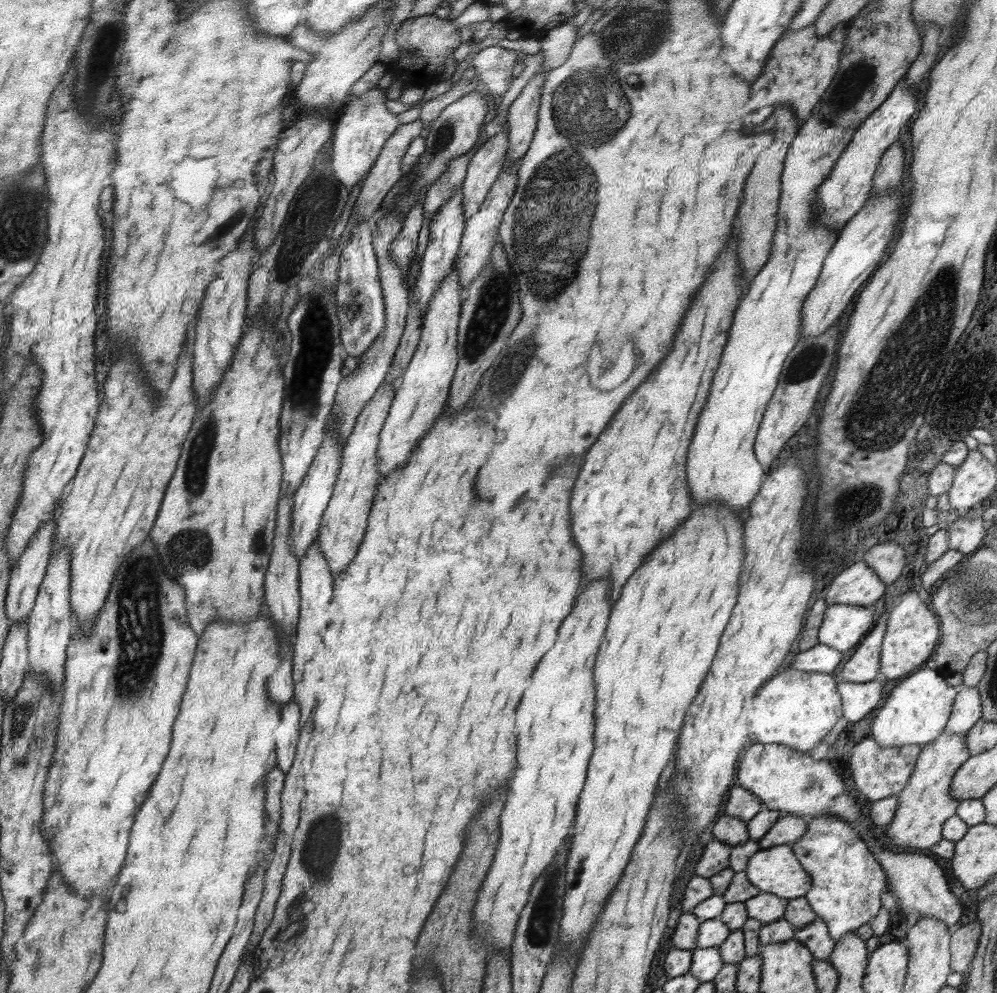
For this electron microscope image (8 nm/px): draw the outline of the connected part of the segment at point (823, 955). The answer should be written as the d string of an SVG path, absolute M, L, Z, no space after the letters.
M821 918L803 927L795 927L795 939L812 951L815 959L828 961L835 940L829 935L827 926Z

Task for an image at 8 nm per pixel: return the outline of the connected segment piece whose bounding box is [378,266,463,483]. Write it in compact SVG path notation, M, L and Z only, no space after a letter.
M454 266L452 272L439 284L423 316L418 346L400 376L390 414L379 434L380 483L392 472L398 472L400 468L404 468L407 460L411 458L411 452L418 447L419 440L434 427L450 398L451 384L455 380L455 371L458 370L458 326L463 301L462 289L459 272Z

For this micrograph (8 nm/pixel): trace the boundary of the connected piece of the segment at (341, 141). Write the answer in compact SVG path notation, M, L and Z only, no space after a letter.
M375 86L363 95L354 97L336 116L336 130L330 140L332 144L330 168L334 176L349 190L368 174L376 162L386 141L401 125L396 115L390 112L385 103L385 90Z

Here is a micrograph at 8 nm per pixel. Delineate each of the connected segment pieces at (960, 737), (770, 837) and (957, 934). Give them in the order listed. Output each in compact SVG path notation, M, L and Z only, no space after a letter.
M944 732L935 742L922 747L911 777L897 794L898 804L894 820L886 830L886 836L890 838L890 846L902 850L928 852L931 846L943 839L944 822L956 815L960 802L951 796L952 777L971 756L968 753L965 734Z
M784 814L773 828L768 830L766 836L757 840L760 849L772 848L774 846L791 845L798 838L804 836L808 830L808 820L795 816L795 814Z
M974 920L965 925L961 924L961 927L953 932L950 943L952 971L960 973L969 971L976 954L980 931L981 924Z

